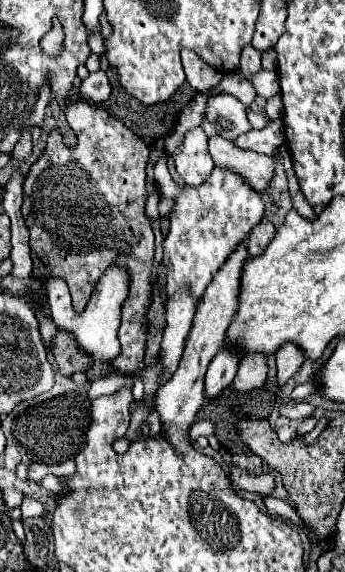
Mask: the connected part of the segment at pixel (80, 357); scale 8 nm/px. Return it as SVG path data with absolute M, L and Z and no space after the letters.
M57 329L57 335L53 337L49 349L53 353L59 373L65 377L73 373L85 373L95 363L95 359L89 357L89 353L85 353L77 345L77 341L73 341L73 335L63 329Z

